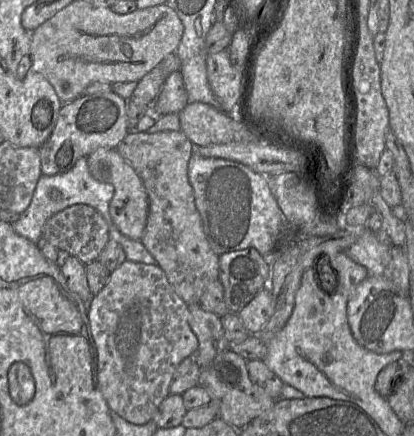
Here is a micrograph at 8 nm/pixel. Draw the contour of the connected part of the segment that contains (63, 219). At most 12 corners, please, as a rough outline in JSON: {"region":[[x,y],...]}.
{"region":[[75,204],[50,217],[42,237],[86,265],[109,228],[95,208]]}

